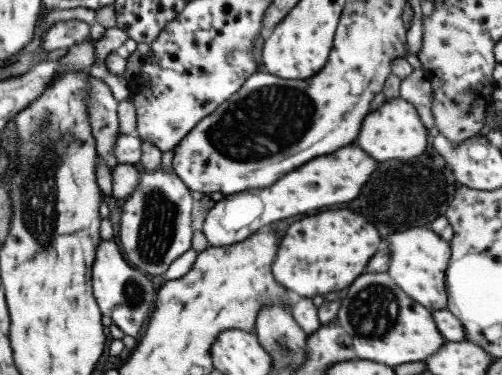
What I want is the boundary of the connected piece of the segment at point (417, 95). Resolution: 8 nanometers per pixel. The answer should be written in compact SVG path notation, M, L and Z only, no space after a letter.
M415 69L400 83L400 97L417 108L421 121L431 127L434 125L432 114L432 85L425 71Z

